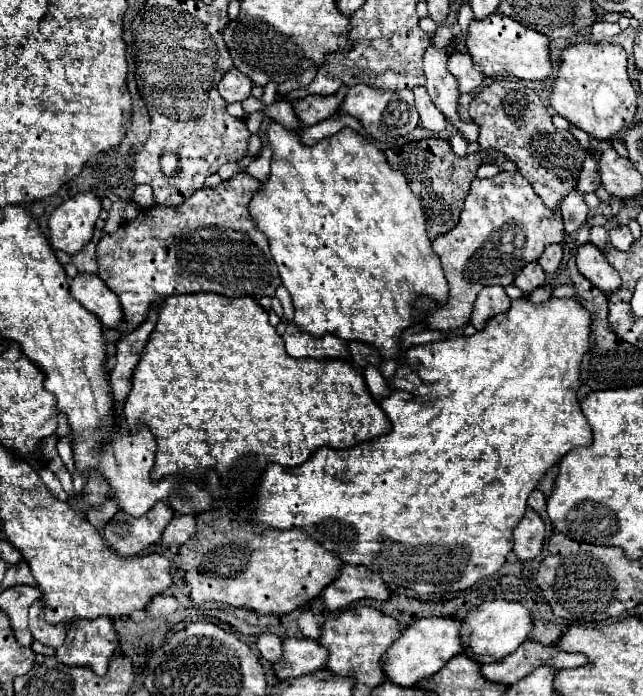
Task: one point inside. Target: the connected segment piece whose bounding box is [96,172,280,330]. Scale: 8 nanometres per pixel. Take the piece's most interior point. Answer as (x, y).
(212, 245)

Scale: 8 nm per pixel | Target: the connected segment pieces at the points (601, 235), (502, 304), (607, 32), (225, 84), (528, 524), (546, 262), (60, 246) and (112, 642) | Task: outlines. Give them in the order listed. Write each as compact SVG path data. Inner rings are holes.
M594 226L590 230L590 242L596 244L600 250L606 250L606 244L608 244L608 232L602 228L602 226Z
M486 286L478 298L476 298L476 306L472 312L472 326L476 330L482 330L486 320L490 320L496 314L508 312L510 310L510 298L506 296L502 286Z
M598 21L592 26L591 39L595 43L604 42L620 32L618 23Z
M236 68L228 70L228 74L224 74L224 78L218 84L218 92L228 104L246 100L250 96L252 88L254 88L252 80L246 74L242 74L240 70L236 70Z
M526 510L524 520L514 530L514 554L518 560L534 560L542 552L544 522L534 510Z
M552 244L552 246L546 246L542 258L538 260L538 264L546 270L546 272L556 272L558 266L562 262L562 246L560 244Z
M78 192L62 202L50 216L50 242L54 250L76 254L94 234L94 224L100 216L102 204L92 192Z
M96 618L92 620L92 634L88 630L68 630L66 642L56 650L56 658L68 666L88 666L98 676L104 676L108 670L108 658L118 648L118 636L110 618Z

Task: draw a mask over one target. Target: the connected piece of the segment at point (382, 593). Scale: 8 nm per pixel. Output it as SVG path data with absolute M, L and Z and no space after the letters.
M344 566L340 576L322 592L322 602L332 610L342 610L348 604L370 598L370 600L388 600L390 588L388 584L366 566Z

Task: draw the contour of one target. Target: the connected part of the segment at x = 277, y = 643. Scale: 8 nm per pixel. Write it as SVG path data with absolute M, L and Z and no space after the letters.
M260 634L256 646L260 650L260 656L268 662L276 662L282 656L282 640L274 634Z

